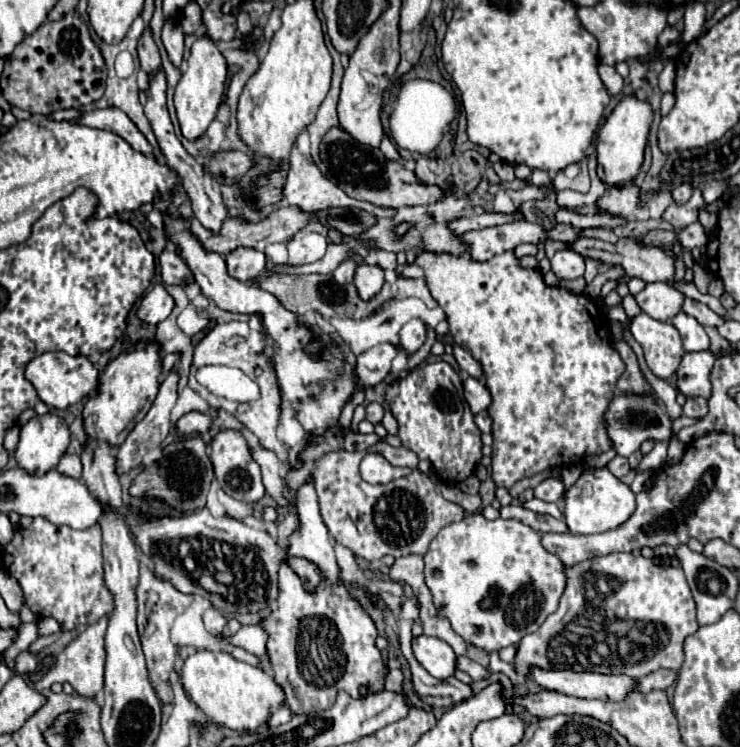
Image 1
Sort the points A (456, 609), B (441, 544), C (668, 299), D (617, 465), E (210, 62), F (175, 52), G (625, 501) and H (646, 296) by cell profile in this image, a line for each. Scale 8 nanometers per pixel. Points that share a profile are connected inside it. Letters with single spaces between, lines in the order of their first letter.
A B
C H
D
E
F
G

